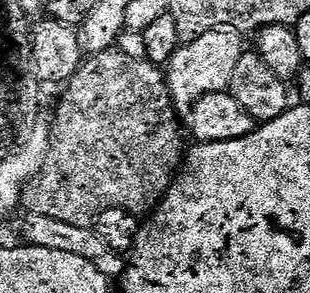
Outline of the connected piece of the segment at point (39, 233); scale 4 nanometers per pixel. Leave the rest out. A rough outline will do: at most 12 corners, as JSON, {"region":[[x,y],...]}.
{"region":[[99,212],[91,228],[26,213],[28,245],[71,252],[106,276],[124,271],[138,219]]}

